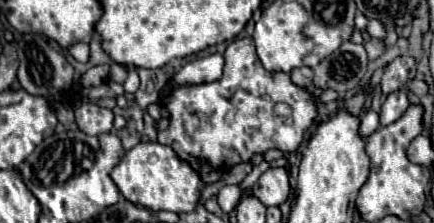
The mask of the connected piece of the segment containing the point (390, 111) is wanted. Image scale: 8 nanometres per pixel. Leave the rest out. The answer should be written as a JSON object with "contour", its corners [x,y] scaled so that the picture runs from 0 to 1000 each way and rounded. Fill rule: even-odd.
{"contour":[[[926,404],[903,413],[885,466],[880,466],[880,502],[876,502],[876,565],[894,565],[903,547],[912,547],[935,493],[940,493],[945,457],[935,439],[935,422]]]}

